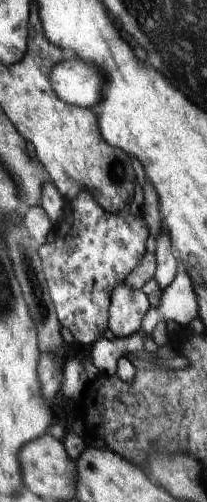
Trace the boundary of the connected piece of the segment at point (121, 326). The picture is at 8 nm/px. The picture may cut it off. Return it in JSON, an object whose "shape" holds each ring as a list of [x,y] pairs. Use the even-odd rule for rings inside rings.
{"shape":[[[124,282],[119,284],[111,294],[109,336],[127,338],[137,333],[142,328],[142,320],[149,308],[149,298],[142,289],[133,290]]]}

